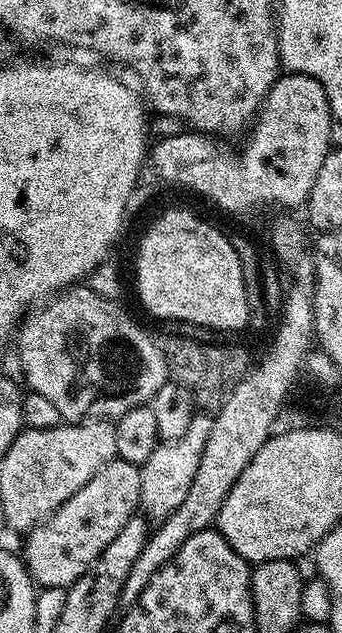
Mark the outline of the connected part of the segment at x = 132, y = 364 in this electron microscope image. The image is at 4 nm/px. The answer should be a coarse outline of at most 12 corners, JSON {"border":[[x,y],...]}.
{"border":[[76,284],[17,330],[64,423],[117,420],[169,380],[158,341]]}

